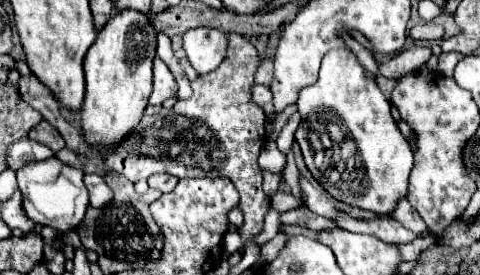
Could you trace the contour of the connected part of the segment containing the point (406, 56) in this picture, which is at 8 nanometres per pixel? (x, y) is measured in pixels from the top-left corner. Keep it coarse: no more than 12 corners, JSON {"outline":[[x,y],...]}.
{"outline":[[409,47],[379,65],[387,79],[417,71],[431,57],[429,47]]}

